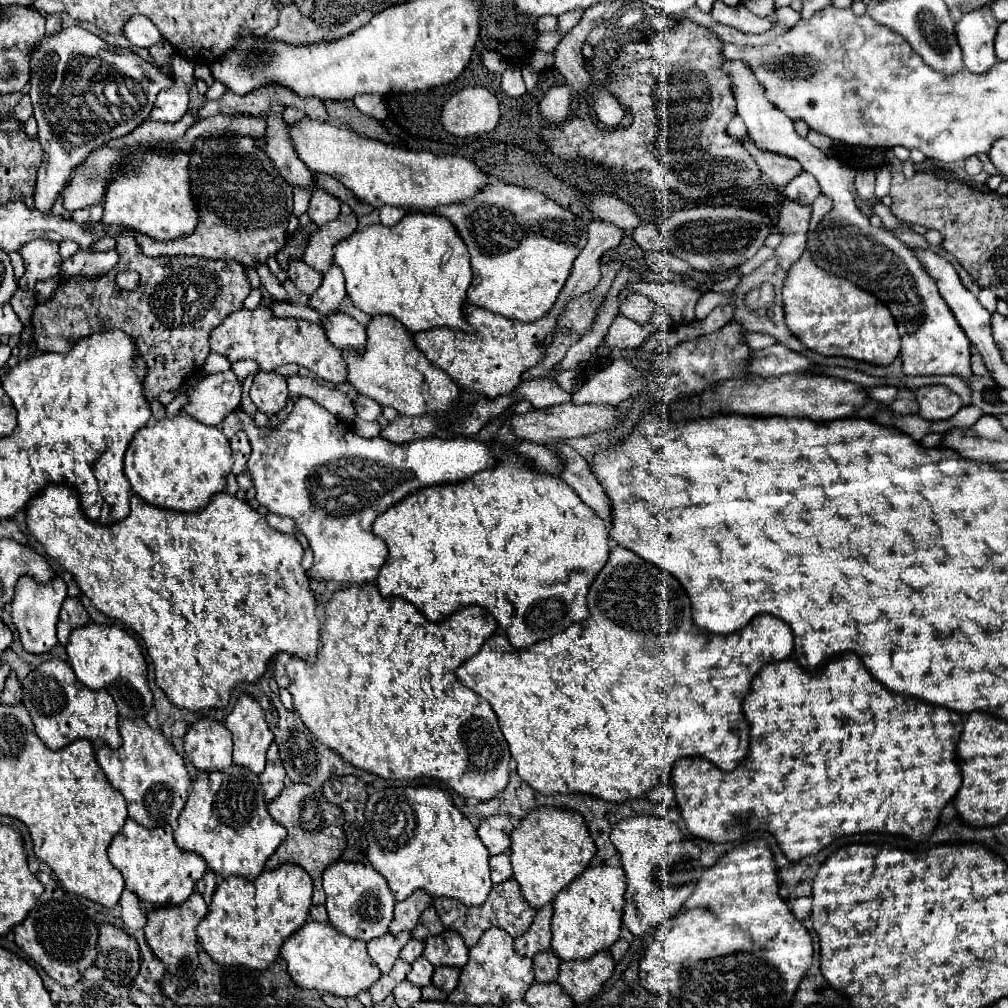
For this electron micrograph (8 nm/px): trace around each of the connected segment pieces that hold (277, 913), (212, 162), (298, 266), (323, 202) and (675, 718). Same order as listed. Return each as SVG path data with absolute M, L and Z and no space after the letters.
M284 864L272 872L264 870L256 880L218 878L210 910L196 928L198 942L218 964L266 970L278 958L284 940L306 924L310 900L312 878L296 864Z
M238 138L236 146L224 146L216 140L206 140L208 148L204 152L190 154L190 176L192 176L192 192L196 204L200 208L200 228L192 236L184 240L170 240L170 242L154 242L144 240L144 236L136 236L144 254L148 256L200 256L200 258L214 258L224 260L232 258L248 268L256 268L256 264L266 264L270 256L274 256L286 244L286 226L292 214L292 186L284 184L276 170L272 168L272 160L268 160L266 152L256 148L250 138Z
M292 260L288 266L288 274L290 274L290 280L296 284L296 288L308 296L314 294L322 284L322 274L310 268L308 264L304 264L302 260Z
M314 190L312 198L310 198L308 216L318 226L322 226L326 222L332 222L340 216L340 200L330 196L326 190Z
M614 546L610 550L608 564L598 572L594 578L590 592L588 592L588 606L590 606L590 618L586 622L573 624L542 642L536 642L536 646L526 650L516 650L508 644L508 638L502 634L494 634L484 642L480 652L464 662L456 670L458 680L486 698L492 706L492 710L498 716L498 724L502 728L504 738L510 744L510 754L518 764L518 774L524 782L528 782L532 788L536 788L542 794L592 794L596 798L602 798L606 802L626 802L644 796L650 792L664 774L672 772L672 764L684 756L702 756L710 760L714 766L718 766L724 772L734 770L748 754L750 744L750 728L748 722L742 716L742 702L748 694L748 688L754 680L754 676L762 670L764 664L780 662L790 658L794 650L794 634L792 628L782 622L776 616L756 616L744 632L732 634L732 636L700 636L700 630L692 624L692 610L690 610L690 598L682 584L662 568L656 568L656 564L650 564L630 552L624 546Z

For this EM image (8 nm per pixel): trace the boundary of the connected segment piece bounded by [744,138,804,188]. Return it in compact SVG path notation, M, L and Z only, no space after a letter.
M750 138L744 140L744 148L754 156L762 176L766 180L770 180L774 186L778 188L784 188L792 178L796 178L800 172L804 172L804 168L792 160L792 158L786 158L786 156L776 156L772 152L760 152Z

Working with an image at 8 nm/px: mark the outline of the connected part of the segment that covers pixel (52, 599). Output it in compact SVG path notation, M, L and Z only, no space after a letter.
M54 578L52 582L36 584L34 580L20 580L20 588L16 588L16 600L12 602L12 620L20 634L22 648L32 654L50 652L56 644L56 624L60 616L60 608L66 600L66 584L62 578Z

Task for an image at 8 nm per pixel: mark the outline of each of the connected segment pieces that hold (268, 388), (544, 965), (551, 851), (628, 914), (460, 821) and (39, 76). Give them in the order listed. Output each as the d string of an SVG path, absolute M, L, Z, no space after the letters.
M258 372L250 388L250 398L266 416L278 414L290 398L286 378L276 372Z
M548 950L548 952L536 954L532 958L532 962L534 962L534 972L536 972L536 982L542 982L542 984L556 982L560 960L558 960L558 956L554 956L554 952Z
M540 808L532 812L532 816L526 816L520 826L512 830L510 850L514 880L520 884L524 900L536 910L550 904L562 888L584 872L596 854L584 820L580 820L576 812L560 812L560 808Z
M652 816L626 818L610 834L612 844L620 854L620 864L626 874L626 906L622 924L632 936L642 938L654 932L666 918L680 912L688 896L694 892L704 868L700 864L700 848L682 836L676 824Z
M434 786L386 788L368 796L364 810L364 832L368 840L368 862L388 880L396 900L404 900L414 890L422 888L432 898L456 898L464 906L480 906L492 888L488 850L476 834L476 828L454 806L450 794Z
M68 26L68 28L60 28L60 30L54 32L54 34L46 34L46 36L40 40L40 44L30 50L30 90L28 90L28 96L30 96L30 100L32 100L34 118L36 118L38 130L40 130L40 144L42 144L42 150L44 150L44 154L42 154L42 164L40 164L38 176L36 176L36 190L34 190L34 204L36 204L36 208L38 208L40 212L50 212L50 210L52 210L52 206L54 206L56 198L60 196L60 192L62 192L62 188L64 188L64 184L66 184L66 180L68 180L72 168L74 168L76 164L80 164L80 162L84 160L84 156L88 156L88 152L92 152L92 148L98 148L100 144L106 144L106 142L110 142L110 140L114 140L114 138L122 138L122 136L130 134L134 128L138 128L142 122L146 122L148 116L150 116L152 104L156 102L156 94L158 94L160 90L168 88L168 84L172 84L170 76L164 74L156 64L142 60L138 54L134 54L134 52L128 50L128 48L110 46L110 44L106 44L102 38L98 38L96 34L92 34L92 32L88 32L88 30L80 28L80 26Z

